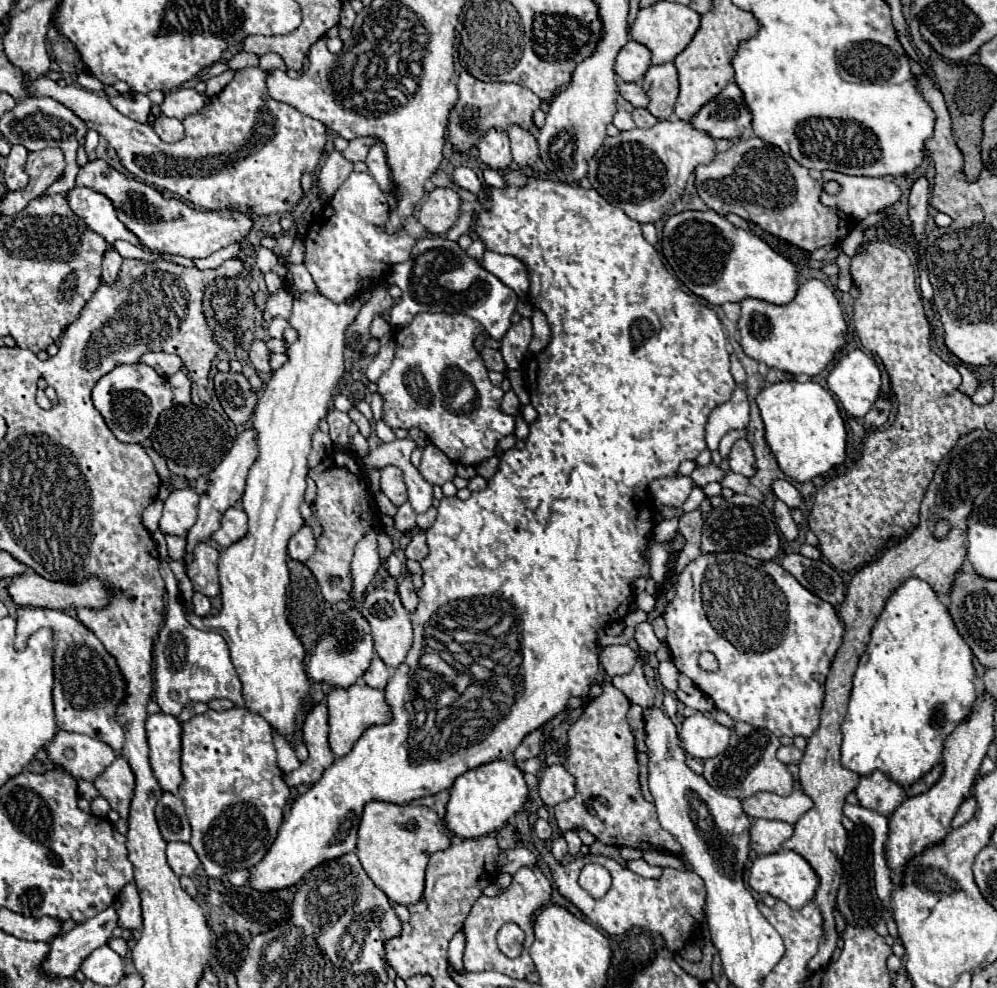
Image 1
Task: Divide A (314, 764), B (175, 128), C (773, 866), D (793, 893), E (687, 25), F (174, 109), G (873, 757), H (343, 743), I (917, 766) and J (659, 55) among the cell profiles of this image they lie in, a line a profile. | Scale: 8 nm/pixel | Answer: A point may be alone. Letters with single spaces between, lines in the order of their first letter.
A
B
C D
E J
F
G I
H

